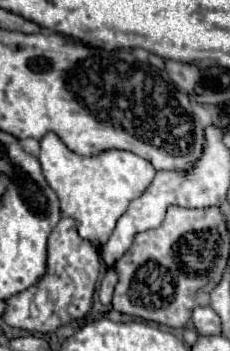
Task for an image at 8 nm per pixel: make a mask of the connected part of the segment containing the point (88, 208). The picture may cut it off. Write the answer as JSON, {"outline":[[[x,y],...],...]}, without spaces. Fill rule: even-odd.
{"outline":[[[47,133],[41,139],[39,163],[49,187],[59,197],[61,215],[75,219],[81,239],[93,243],[95,247],[103,247],[107,243],[117,219],[127,211],[133,199],[143,195],[155,177],[151,163],[135,153],[111,149],[95,157],[83,157],[67,149],[55,133]]]}

